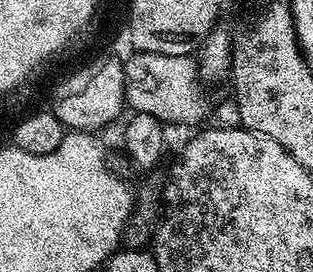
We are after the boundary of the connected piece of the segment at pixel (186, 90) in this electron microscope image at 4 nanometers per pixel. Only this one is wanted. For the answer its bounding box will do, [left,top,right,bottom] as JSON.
[124,51,210,125]

